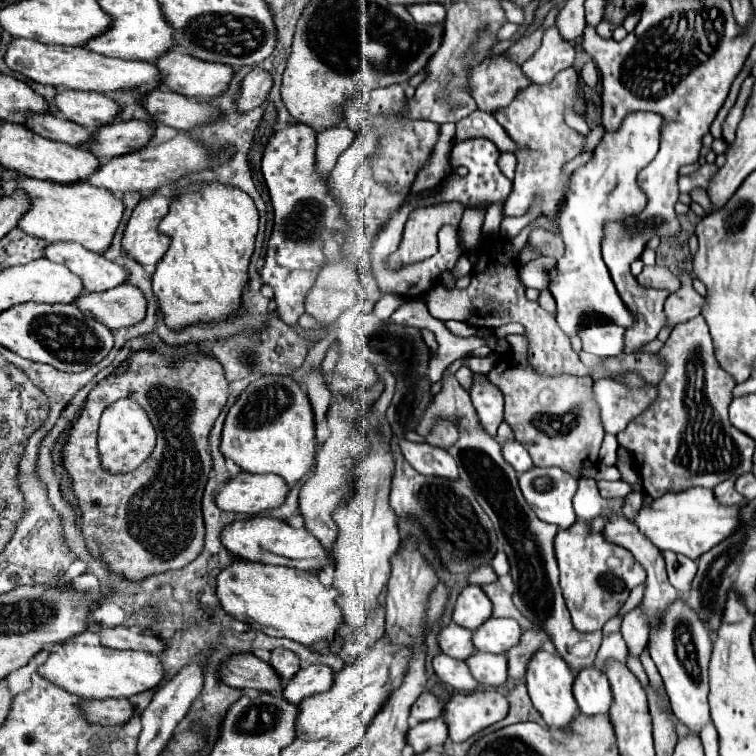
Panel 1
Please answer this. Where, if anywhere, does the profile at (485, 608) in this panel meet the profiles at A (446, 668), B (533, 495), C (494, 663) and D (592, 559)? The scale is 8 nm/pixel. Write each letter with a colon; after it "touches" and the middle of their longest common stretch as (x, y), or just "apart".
A: apart
B: apart
C: apart
D: apart

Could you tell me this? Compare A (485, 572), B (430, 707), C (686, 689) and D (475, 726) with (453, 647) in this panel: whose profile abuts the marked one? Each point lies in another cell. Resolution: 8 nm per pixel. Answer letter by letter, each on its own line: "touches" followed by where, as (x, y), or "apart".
A: apart
B: apart
C: apart
D: apart

